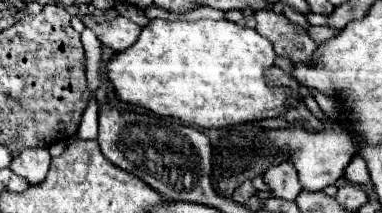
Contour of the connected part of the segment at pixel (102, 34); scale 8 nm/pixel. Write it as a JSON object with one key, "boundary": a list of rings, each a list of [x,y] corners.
{"boundary":[[[116,17],[110,23],[92,23],[92,29],[94,29],[96,37],[106,47],[110,47],[114,53],[128,49],[142,31],[142,27],[136,25],[134,21],[130,21],[128,17]]]}

